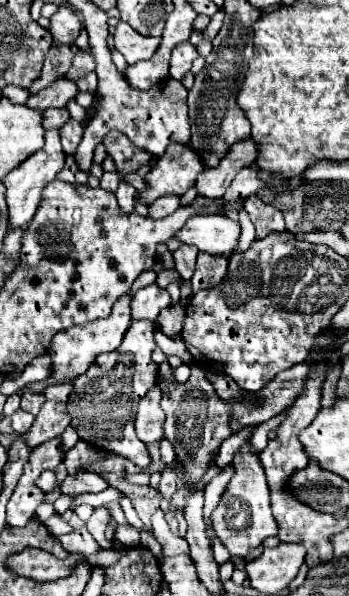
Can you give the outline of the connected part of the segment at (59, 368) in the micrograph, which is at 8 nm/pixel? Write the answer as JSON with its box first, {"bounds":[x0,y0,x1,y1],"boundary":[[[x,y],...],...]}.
{"bounds":[29,295,131,391],"boundary":[[[125,295],[125,297],[121,297],[121,301],[117,301],[117,305],[113,305],[113,311],[109,317],[89,321],[89,323],[77,325],[77,327],[73,325],[73,329],[65,329],[65,333],[57,333],[57,337],[53,337],[53,345],[49,347],[49,353],[53,357],[53,375],[47,381],[31,383],[29,389],[45,391],[45,387],[51,383],[59,383],[59,381],[65,381],[71,377],[79,377],[89,369],[89,365],[95,361],[97,355],[117,349],[123,341],[123,335],[129,327],[129,321],[131,321],[129,305],[131,305],[131,295]]]}

